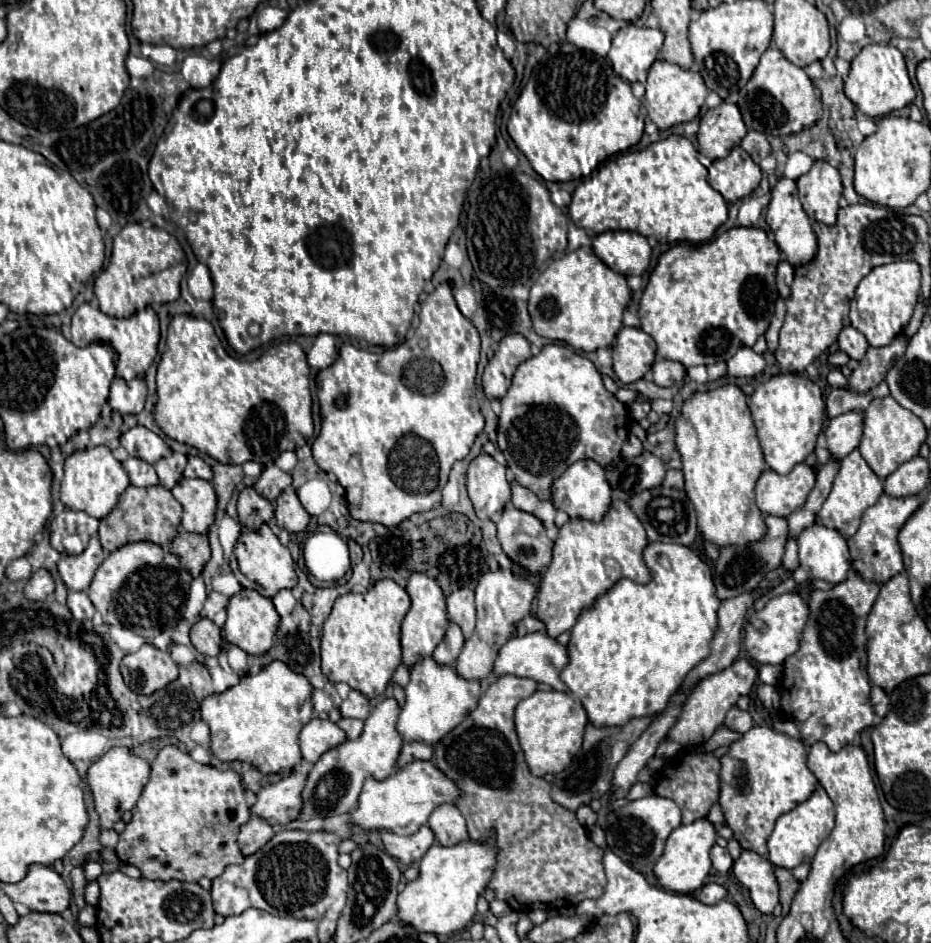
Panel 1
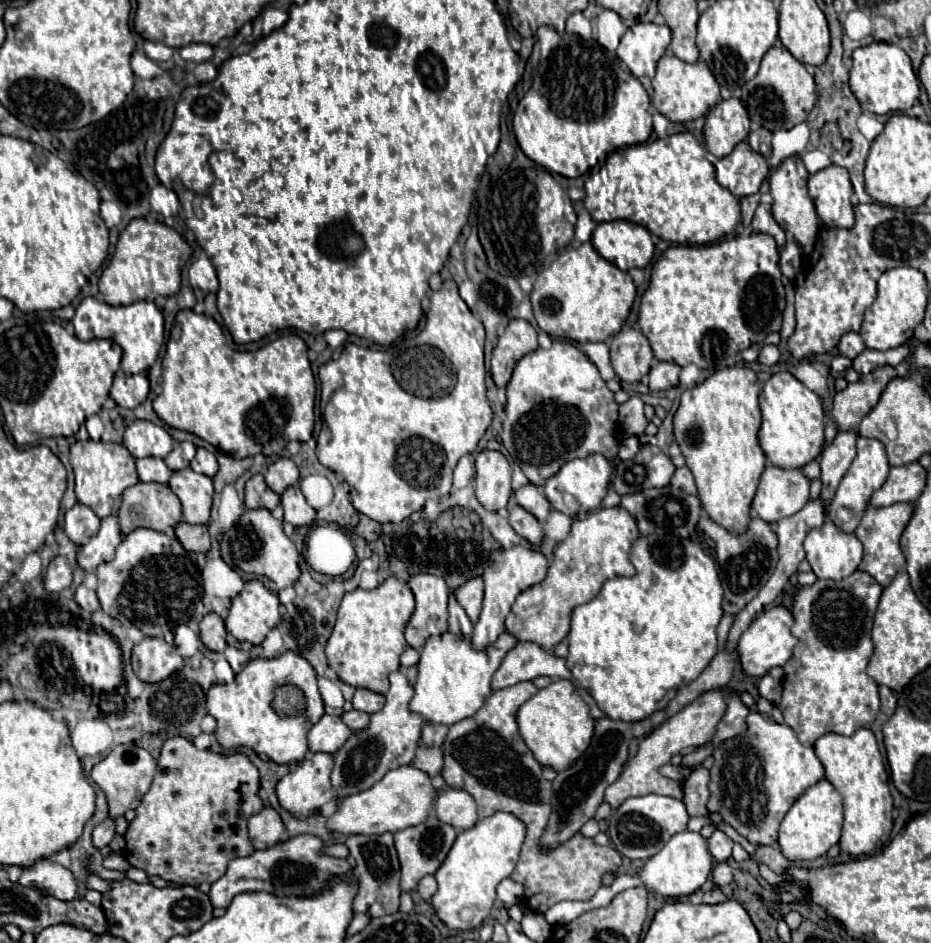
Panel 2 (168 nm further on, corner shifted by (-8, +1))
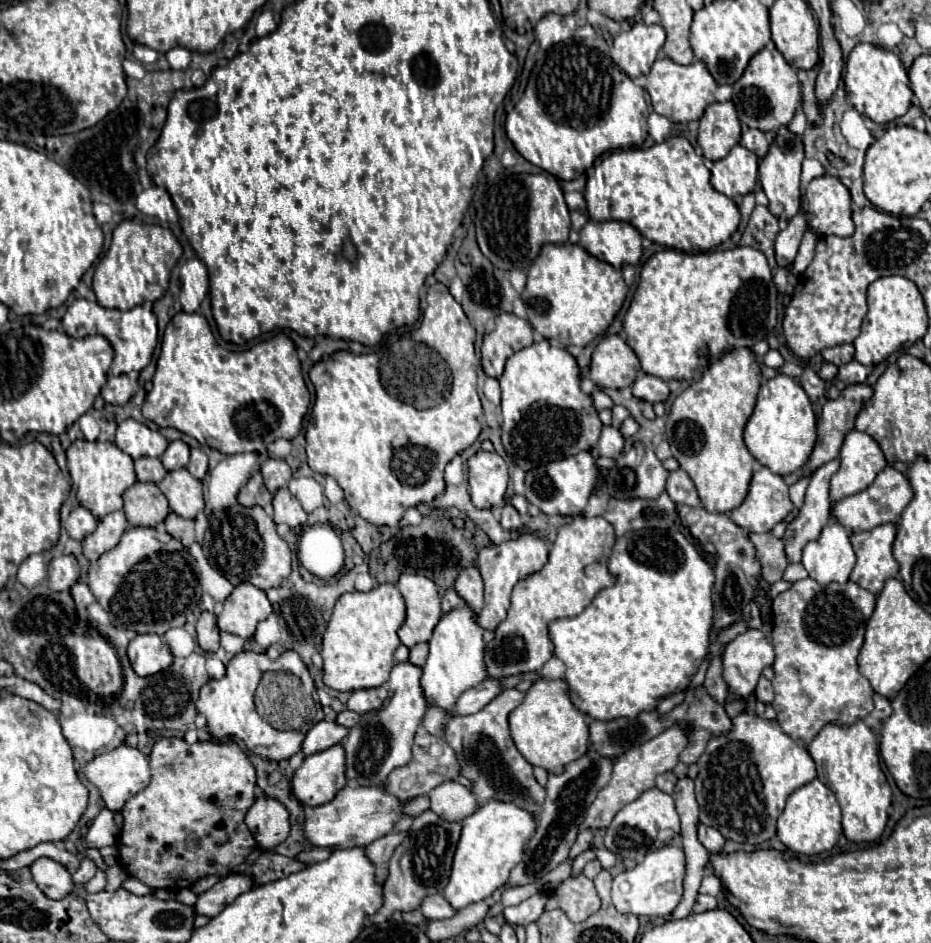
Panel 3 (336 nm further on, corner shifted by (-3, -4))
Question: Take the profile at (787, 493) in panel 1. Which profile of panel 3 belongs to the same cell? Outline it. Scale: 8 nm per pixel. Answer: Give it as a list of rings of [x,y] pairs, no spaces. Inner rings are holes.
[[[768,467],[758,469],[752,475],[750,491],[740,507],[730,517],[746,533],[768,533],[794,509],[788,499],[788,485]]]

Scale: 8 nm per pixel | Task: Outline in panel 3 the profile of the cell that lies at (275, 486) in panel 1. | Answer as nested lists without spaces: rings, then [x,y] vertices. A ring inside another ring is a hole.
[[[266,459],[262,463],[260,473],[262,473],[264,483],[270,493],[274,493],[282,487],[288,487],[288,481],[292,479],[292,469],[288,467],[288,463],[284,459]]]

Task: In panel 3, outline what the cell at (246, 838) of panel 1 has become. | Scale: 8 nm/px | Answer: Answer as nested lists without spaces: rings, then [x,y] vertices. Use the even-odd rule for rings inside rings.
[[[274,797],[256,799],[254,805],[246,813],[246,825],[250,827],[250,831],[262,851],[274,849],[290,833],[288,811]]]

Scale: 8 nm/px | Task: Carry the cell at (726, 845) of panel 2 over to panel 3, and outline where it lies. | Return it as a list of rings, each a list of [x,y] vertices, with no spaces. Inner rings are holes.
[[[698,823],[698,839],[700,839],[700,843],[702,843],[710,853],[722,851],[724,837],[722,837],[714,827],[708,827],[708,825]]]

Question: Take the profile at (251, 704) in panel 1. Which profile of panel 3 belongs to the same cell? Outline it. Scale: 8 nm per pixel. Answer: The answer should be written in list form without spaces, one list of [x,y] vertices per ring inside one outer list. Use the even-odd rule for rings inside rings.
[[[242,651],[238,655],[232,657],[232,661],[226,667],[226,675],[222,679],[210,679],[206,685],[202,685],[200,689],[200,699],[196,703],[198,713],[202,713],[208,721],[208,731],[214,739],[222,739],[222,737],[238,737],[244,741],[244,745],[270,761],[282,761],[282,759],[290,759],[294,753],[300,751],[302,741],[304,741],[304,734],[317,722],[324,719],[324,712],[322,706],[316,697],[316,687],[308,667],[302,663],[302,659],[298,657],[298,653],[294,651],[284,651],[278,659],[270,659],[266,653],[252,653],[252,651]],[[264,671],[290,671],[296,677],[302,679],[302,683],[306,685],[306,691],[314,691],[313,697],[316,702],[316,715],[314,719],[300,730],[300,731],[278,731],[272,725],[268,725],[254,707],[254,691],[256,691],[256,683],[260,681]]]

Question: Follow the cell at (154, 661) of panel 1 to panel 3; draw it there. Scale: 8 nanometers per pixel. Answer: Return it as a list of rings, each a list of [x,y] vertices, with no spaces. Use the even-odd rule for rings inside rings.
[[[144,633],[136,635],[128,645],[128,657],[132,663],[132,669],[140,675],[154,675],[172,663],[170,649],[162,643],[162,639],[156,633]]]

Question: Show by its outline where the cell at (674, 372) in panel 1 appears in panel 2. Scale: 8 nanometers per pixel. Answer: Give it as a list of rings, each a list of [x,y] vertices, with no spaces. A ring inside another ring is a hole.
[[[657,362],[657,366],[653,364],[649,372],[649,388],[659,392],[667,388],[675,388],[679,384],[679,372],[681,368],[673,362]]]

